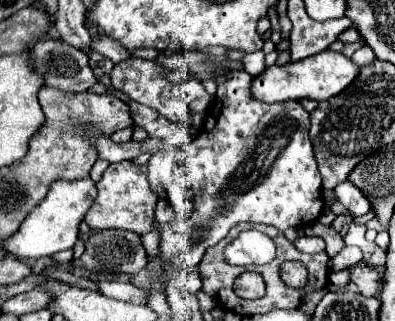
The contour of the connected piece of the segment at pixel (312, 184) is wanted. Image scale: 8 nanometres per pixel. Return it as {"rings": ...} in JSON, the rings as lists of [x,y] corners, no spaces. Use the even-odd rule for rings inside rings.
{"rings":[[[244,70],[240,72],[228,72],[226,74],[226,82],[218,86],[218,94],[216,100],[208,112],[208,118],[204,122],[202,132],[184,148],[178,150],[178,160],[184,166],[184,178],[190,180],[190,204],[192,210],[198,208],[200,202],[208,202],[212,204],[210,208],[206,208],[204,216],[200,218],[200,226],[202,228],[190,228],[186,226],[184,230],[176,232],[178,226],[178,216],[180,220],[184,220],[182,214],[176,214],[174,220],[166,222],[166,224],[154,224],[154,228],[160,232],[160,246],[158,246],[158,256],[156,260],[148,260],[146,268],[130,274],[130,282],[142,290],[158,290],[164,292],[166,290],[166,282],[170,278],[170,272],[176,268],[194,268],[208,246],[218,244],[232,226],[240,224],[240,222],[262,222],[262,224],[270,224],[276,226],[278,230],[286,230],[286,228],[298,228],[298,226],[306,226],[317,220],[324,208],[324,198],[322,198],[322,180],[316,168],[316,160],[314,160],[314,150],[308,138],[308,128],[310,128],[310,114],[300,106],[298,100],[286,100],[286,102],[278,102],[278,104],[266,104],[260,100],[254,100],[250,96],[250,82],[252,76]],[[180,260],[178,266],[172,266],[172,262]]]}

